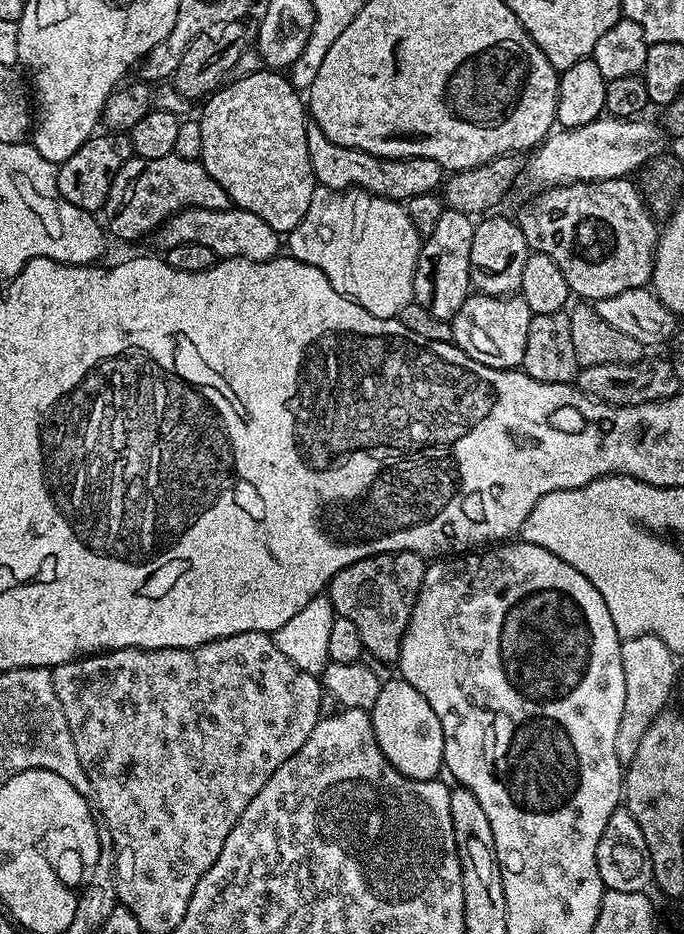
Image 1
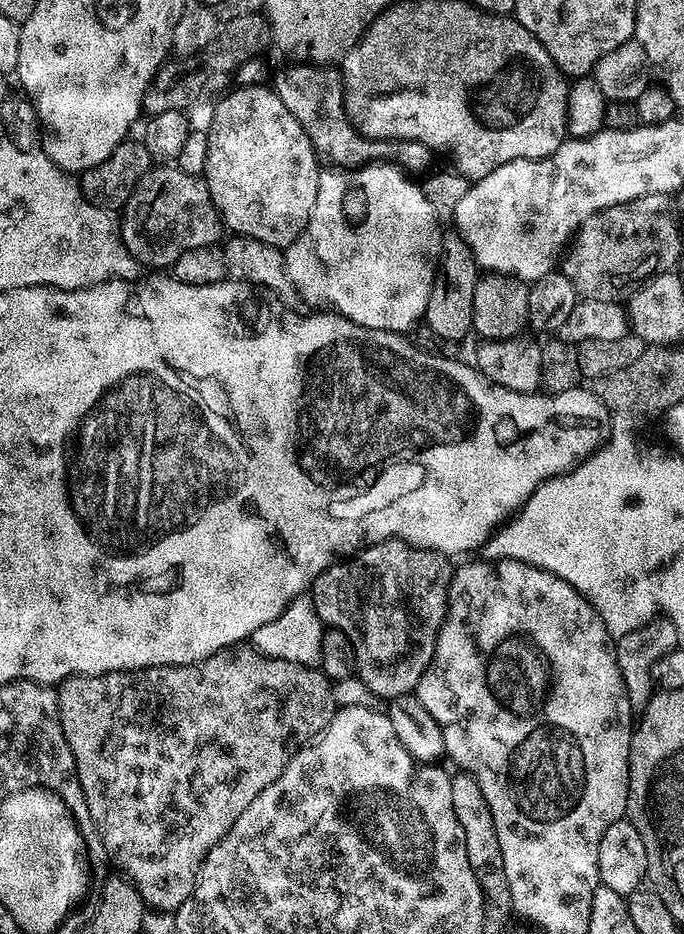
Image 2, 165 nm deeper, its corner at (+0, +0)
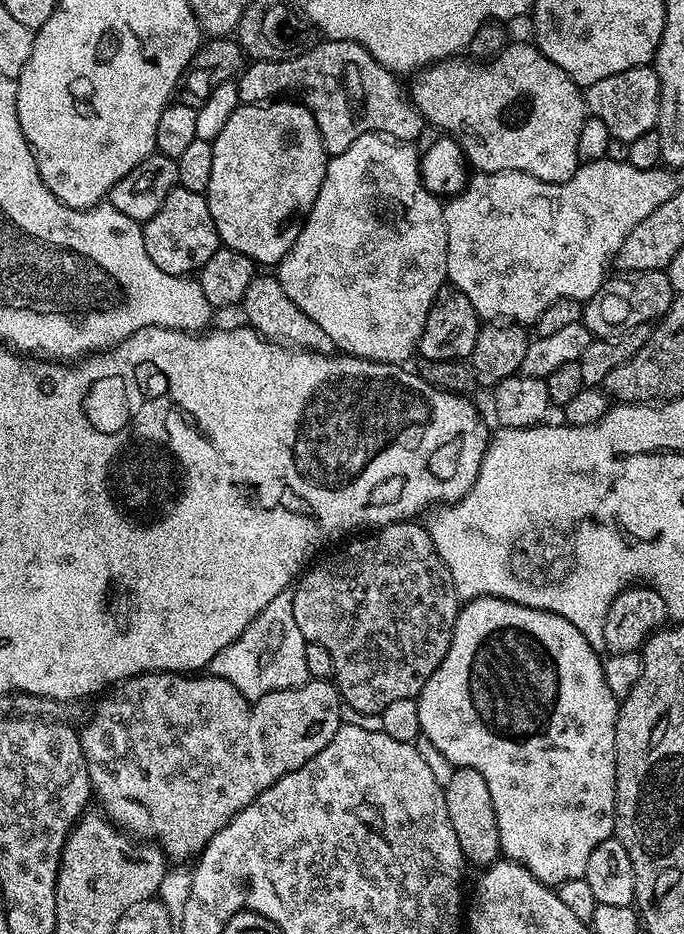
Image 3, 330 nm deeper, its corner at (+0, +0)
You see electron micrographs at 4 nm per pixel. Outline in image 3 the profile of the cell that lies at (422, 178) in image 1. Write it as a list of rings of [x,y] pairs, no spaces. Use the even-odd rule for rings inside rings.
[[[325,39],[324,44],[313,43],[311,46],[304,49],[303,52],[298,53],[294,58],[289,60],[254,60],[251,61],[239,73],[238,79],[235,81],[237,86],[237,94],[239,96],[240,104],[263,104],[269,98],[280,98],[285,94],[292,94],[288,92],[297,92],[299,99],[303,103],[307,104],[308,108],[314,114],[314,122],[318,122],[318,130],[322,134],[322,142],[324,143],[324,150],[328,153],[329,157],[337,156],[342,154],[342,150],[346,150],[346,146],[350,146],[350,142],[354,142],[359,136],[365,136],[368,132],[374,132],[381,136],[387,136],[393,140],[399,140],[401,142],[416,142],[416,139],[423,134],[424,128],[426,129],[426,121],[424,115],[412,105],[412,97],[404,88],[399,84],[397,73],[392,72],[386,66],[382,66],[379,62],[370,55],[369,52],[364,49],[361,44],[355,44],[349,40],[330,40]]]

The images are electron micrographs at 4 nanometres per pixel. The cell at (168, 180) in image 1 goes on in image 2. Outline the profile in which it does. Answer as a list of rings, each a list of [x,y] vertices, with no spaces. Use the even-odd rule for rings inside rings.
[[[153,166],[148,173],[141,178],[136,188],[128,195],[128,201],[122,206],[124,221],[118,224],[120,241],[126,246],[128,253],[135,258],[137,265],[144,264],[148,270],[168,270],[173,264],[186,254],[186,250],[198,250],[199,248],[211,248],[219,245],[222,240],[222,221],[216,213],[214,202],[210,198],[208,185],[199,176],[186,174],[175,166]]]

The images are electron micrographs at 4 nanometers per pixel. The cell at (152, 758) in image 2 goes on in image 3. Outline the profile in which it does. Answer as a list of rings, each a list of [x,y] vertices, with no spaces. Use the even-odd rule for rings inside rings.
[[[144,672],[140,676],[132,676],[128,680],[121,680],[107,694],[101,695],[95,701],[96,709],[92,717],[84,724],[84,729],[79,729],[80,745],[84,751],[84,757],[88,763],[88,776],[92,780],[92,791],[95,799],[100,799],[99,807],[103,815],[107,816],[121,832],[127,832],[129,836],[157,844],[164,851],[165,857],[172,862],[188,862],[199,857],[204,847],[239,814],[243,808],[250,806],[254,798],[258,798],[267,788],[274,786],[286,774],[306,766],[318,750],[334,738],[334,734],[340,729],[341,721],[339,710],[341,706],[340,692],[336,689],[331,679],[309,679],[307,684],[297,688],[283,688],[277,692],[266,694],[257,700],[249,700],[243,696],[233,684],[226,682],[221,676],[211,674],[177,674],[175,672]]]

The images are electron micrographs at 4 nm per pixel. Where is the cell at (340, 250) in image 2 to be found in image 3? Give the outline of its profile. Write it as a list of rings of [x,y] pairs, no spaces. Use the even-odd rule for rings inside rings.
[[[368,132],[365,136],[359,136],[354,142],[350,142],[350,146],[342,150],[342,154],[331,157],[326,166],[326,178],[322,178],[322,186],[314,198],[314,206],[308,212],[294,246],[290,246],[290,250],[281,258],[274,272],[282,290],[286,290],[286,298],[290,298],[290,302],[294,302],[294,306],[298,306],[298,310],[302,310],[306,318],[312,318],[318,326],[322,326],[322,330],[326,330],[326,334],[341,353],[387,364],[404,364],[412,355],[414,357],[417,355],[422,338],[422,326],[426,326],[426,314],[430,314],[434,298],[440,289],[445,287],[448,279],[444,204],[423,185],[420,177],[421,153],[417,150],[415,152],[412,148],[415,147],[411,143]]]

